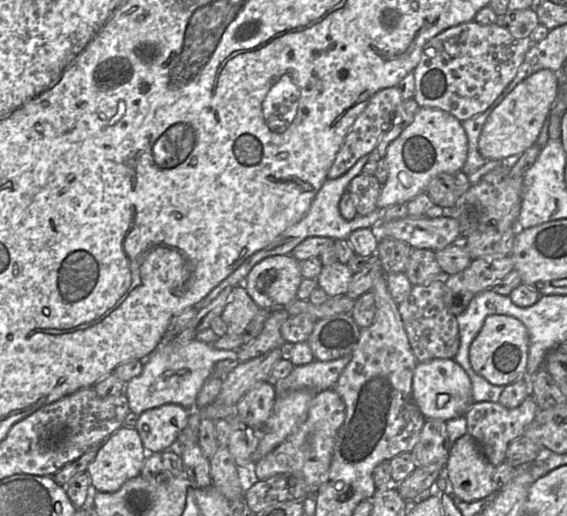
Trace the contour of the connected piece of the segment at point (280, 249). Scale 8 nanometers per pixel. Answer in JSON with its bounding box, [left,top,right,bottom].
[206,149,383,303]

